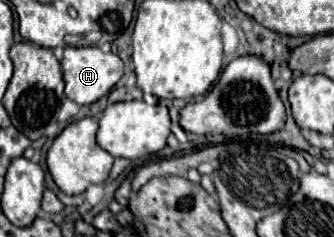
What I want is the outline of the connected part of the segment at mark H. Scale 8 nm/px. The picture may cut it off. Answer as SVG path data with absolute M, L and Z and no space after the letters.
M64 47L64 57L62 57L62 73L64 73L64 83L66 83L66 95L76 101L78 105L90 105L98 101L102 95L110 93L110 89L118 83L118 79L124 75L124 63L122 59L108 51L104 53L100 47Z

